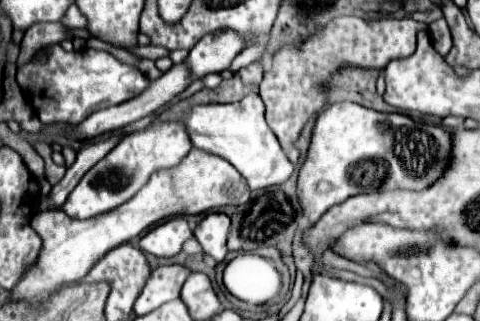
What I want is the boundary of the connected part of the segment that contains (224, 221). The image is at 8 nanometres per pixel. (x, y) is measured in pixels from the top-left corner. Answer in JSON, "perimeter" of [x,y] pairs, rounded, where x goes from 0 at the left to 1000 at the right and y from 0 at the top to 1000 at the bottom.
{"perimeter":[[[435,664],[402,720],[423,782],[440,794],[448,813],[465,813],[473,794],[477,701],[481,688],[469,664]]]}

